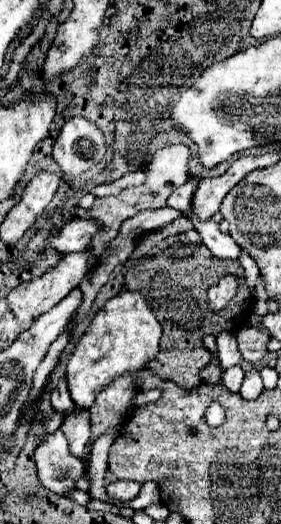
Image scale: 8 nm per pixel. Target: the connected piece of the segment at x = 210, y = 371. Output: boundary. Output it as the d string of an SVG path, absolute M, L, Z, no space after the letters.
M212 355L212 361L204 369L200 369L200 379L206 385L218 385L220 383L220 375L222 375L222 369L220 369L218 357Z

